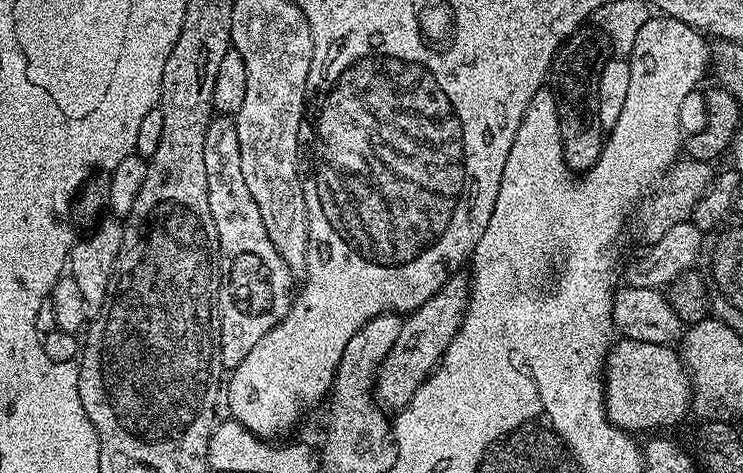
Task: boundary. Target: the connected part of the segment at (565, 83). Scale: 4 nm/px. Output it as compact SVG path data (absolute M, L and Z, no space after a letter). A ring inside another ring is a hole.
M584 26L564 41L553 60L550 91L558 114L563 160L573 174L586 173L601 163L606 136L598 118L598 82L606 62L613 56L609 33L595 26Z

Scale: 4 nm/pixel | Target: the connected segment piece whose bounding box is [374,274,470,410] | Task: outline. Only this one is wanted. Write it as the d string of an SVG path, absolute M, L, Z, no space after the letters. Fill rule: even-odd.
M453 274L440 291L435 292L421 308L403 317L398 338L394 338L390 354L386 354L380 369L376 372L374 395L381 408L385 410L405 408L424 381L432 375L436 365L444 359L444 351L448 349L462 326L464 311L468 309L469 291L469 277L464 274Z

